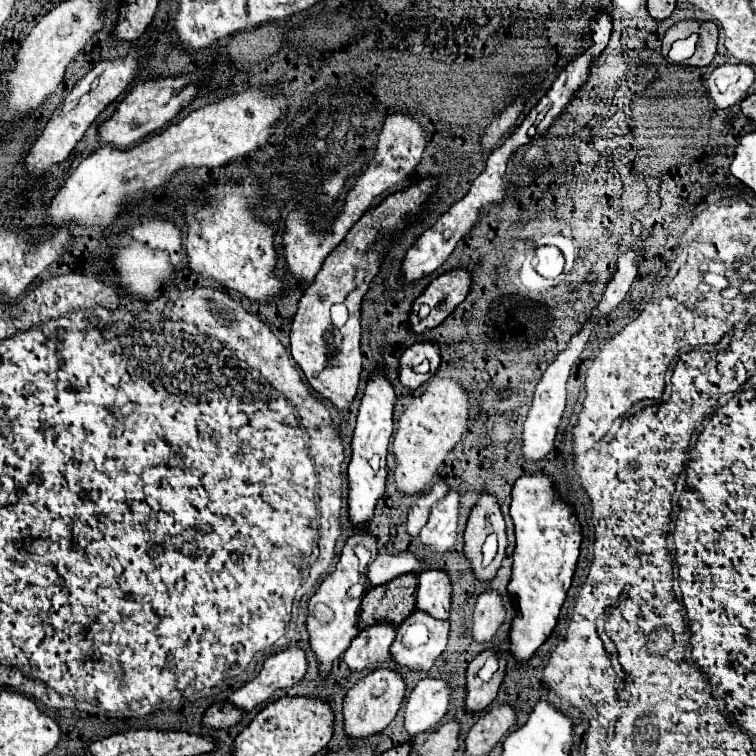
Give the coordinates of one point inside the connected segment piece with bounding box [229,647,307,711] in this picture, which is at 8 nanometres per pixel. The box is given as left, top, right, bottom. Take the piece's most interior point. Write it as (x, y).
(285, 669)

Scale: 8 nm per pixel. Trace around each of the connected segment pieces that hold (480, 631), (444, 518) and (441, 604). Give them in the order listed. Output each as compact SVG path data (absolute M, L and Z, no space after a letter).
M487 587L479 597L473 611L473 639L487 643L495 637L495 631L505 621L505 607L501 593Z
M449 489L449 493L431 507L427 525L419 533L419 541L425 547L445 553L457 541L457 521L459 521L459 493Z
M427 569L419 575L417 609L433 615L435 619L449 619L451 595L451 577L445 569Z

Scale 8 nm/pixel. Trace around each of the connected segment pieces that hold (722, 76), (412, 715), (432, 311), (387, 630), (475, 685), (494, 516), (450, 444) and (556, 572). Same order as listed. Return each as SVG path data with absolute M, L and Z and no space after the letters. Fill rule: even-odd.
M739 63L717 67L707 79L709 97L715 109L729 109L739 103L747 95L747 89L753 85L753 81L755 71L747 65Z
M423 679L411 691L405 707L405 729L409 735L435 727L447 713L451 685L443 679Z
M453 269L449 273L439 275L437 279L433 279L433 283L425 289L425 293L417 299L417 305L425 303L429 305L429 315L419 319L415 311L411 311L411 331L415 335L421 335L433 327L437 327L439 323L443 323L447 319L449 313L455 311L455 307L459 303L465 301L465 297L471 291L471 271L469 269Z
M373 623L369 627L365 627L359 637L355 637L349 645L349 649L343 653L343 661L349 665L349 669L365 669L369 665L373 665L377 661L377 667L389 667L393 665L393 659L391 659L391 643L395 639L395 627L391 623Z
M485 649L483 653L479 653L467 667L467 697L465 697L465 709L469 713L477 713L477 711L483 711L497 695L501 683L503 683L503 677L505 677L505 669L499 669L491 681L481 681L479 679L479 669L483 667L483 663L487 661L489 655L495 655L497 649Z
M481 493L481 497L477 499L477 503L471 509L467 529L465 529L465 557L471 561L473 573L477 575L477 579L481 579L485 583L489 583L493 579L495 571L501 567L505 549L507 549L507 535L505 535L505 519L501 515L501 507L491 493ZM491 533L497 535L499 551L497 551L495 559L491 561L491 565L483 567L481 549L483 549L487 535L491 535Z
M431 377L423 395L415 397L403 411L397 433L393 439L393 455L397 459L395 483L405 495L419 495L433 481L437 467L445 461L447 453L461 441L467 431L469 395L467 389L455 379Z
M533 473L519 477L511 497L517 547L513 551L513 577L509 581L509 593L519 609L511 627L511 653L519 661L527 661L547 641L557 625L561 605L565 603L571 587L583 535L573 507L557 495L549 475Z

